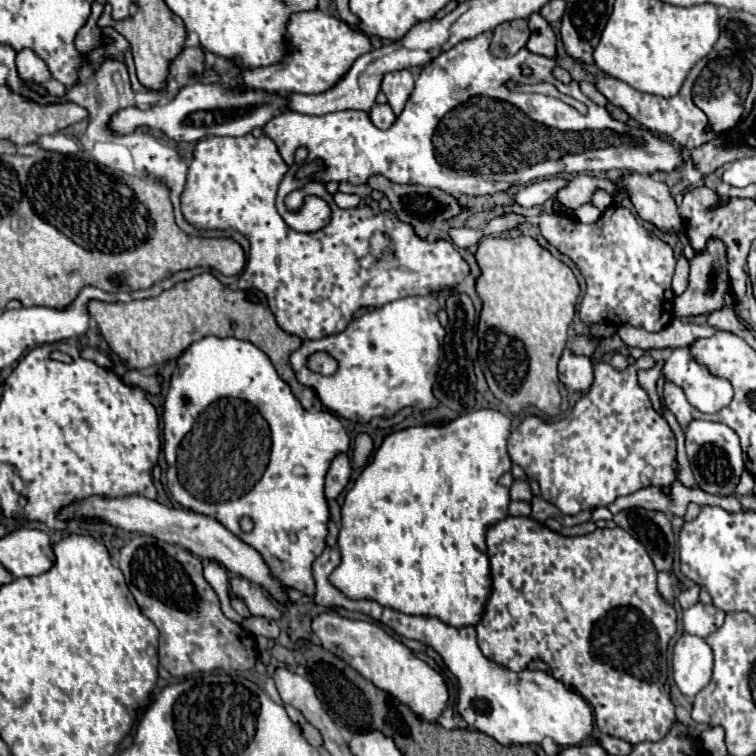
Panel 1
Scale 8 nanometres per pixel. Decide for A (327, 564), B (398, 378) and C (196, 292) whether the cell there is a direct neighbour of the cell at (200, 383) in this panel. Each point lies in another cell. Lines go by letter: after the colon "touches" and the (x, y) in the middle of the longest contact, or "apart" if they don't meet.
A: touches (311, 571)
B: touches (331, 412)
C: touches (264, 353)

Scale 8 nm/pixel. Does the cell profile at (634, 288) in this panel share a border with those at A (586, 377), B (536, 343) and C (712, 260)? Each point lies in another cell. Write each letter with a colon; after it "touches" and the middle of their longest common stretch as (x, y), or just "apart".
A: apart
B: touches (576, 306)
C: touches (673, 306)

